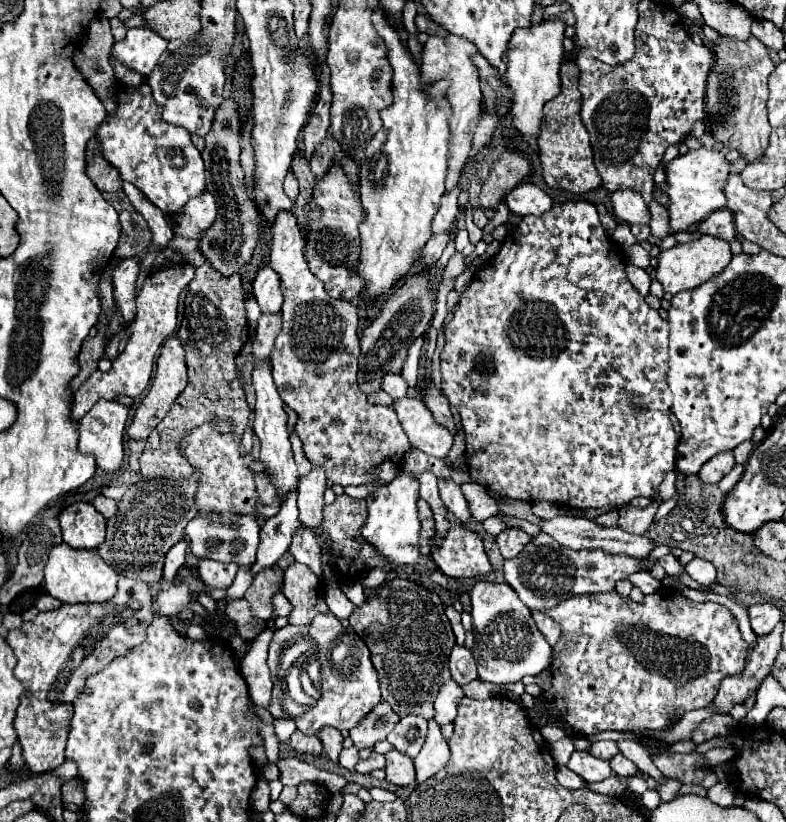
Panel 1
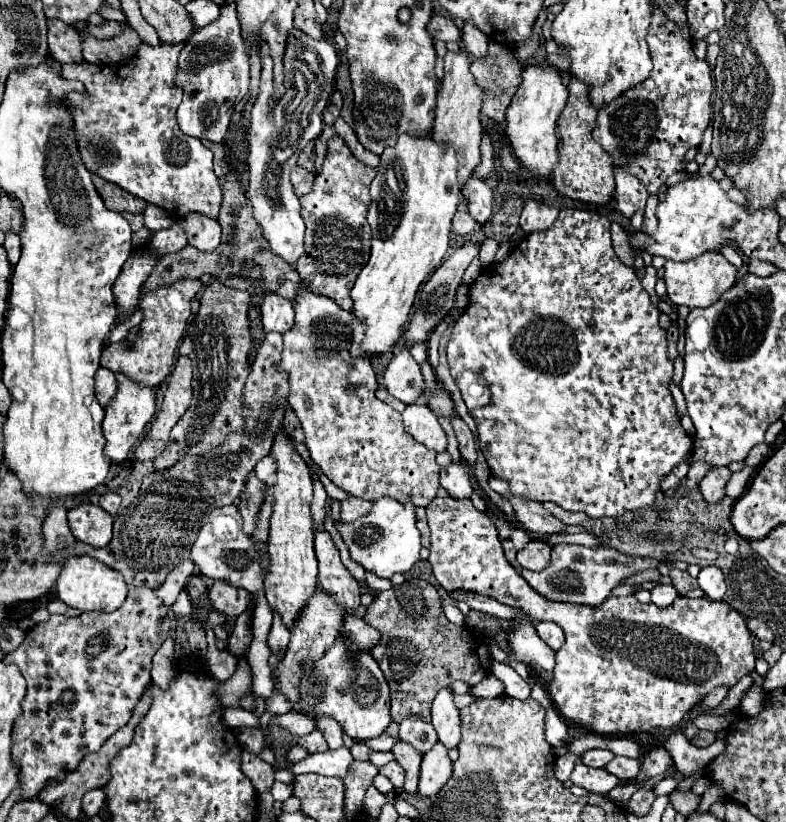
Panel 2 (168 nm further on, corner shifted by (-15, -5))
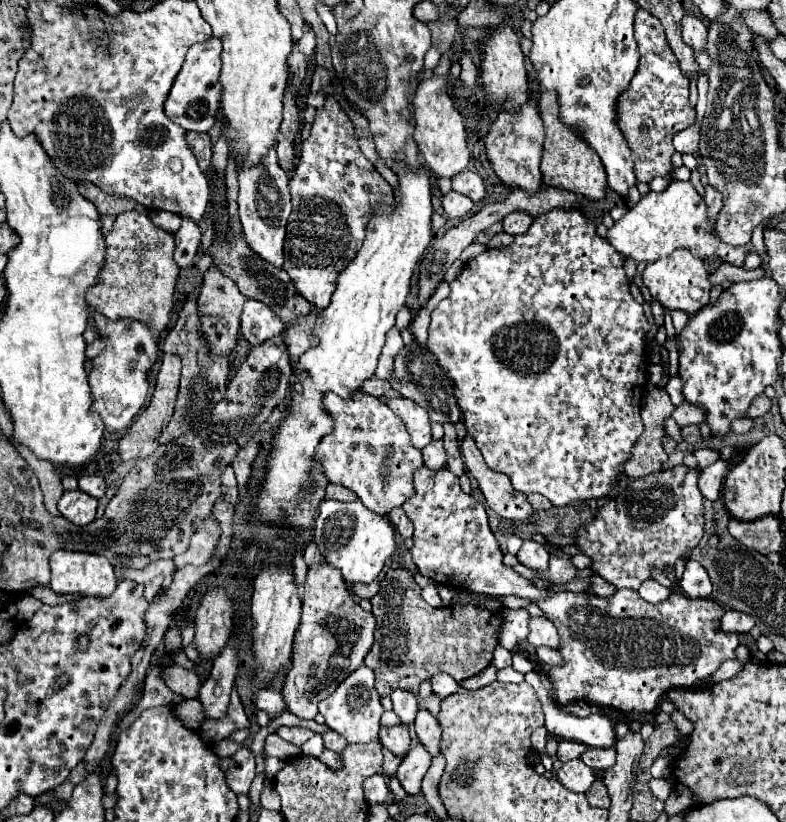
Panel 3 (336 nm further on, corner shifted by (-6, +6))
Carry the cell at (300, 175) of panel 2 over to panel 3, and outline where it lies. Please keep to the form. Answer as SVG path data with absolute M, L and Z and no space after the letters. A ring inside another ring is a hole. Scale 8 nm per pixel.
M280 138L276 144L276 154L278 154L278 164L282 170L290 172L294 168L294 148L292 142L286 138Z

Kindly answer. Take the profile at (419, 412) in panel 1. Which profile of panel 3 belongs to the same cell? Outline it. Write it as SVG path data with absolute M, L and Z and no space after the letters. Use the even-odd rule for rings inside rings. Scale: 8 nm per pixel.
M390 398L390 400L386 400L386 406L398 418L402 418L402 422L406 424L406 430L412 438L414 448L424 448L432 440L430 418L422 406L418 406L416 402L412 402L408 398Z

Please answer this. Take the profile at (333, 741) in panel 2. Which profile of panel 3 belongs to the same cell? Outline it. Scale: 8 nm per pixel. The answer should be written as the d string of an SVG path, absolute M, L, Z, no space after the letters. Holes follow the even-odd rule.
M326 562L308 570L302 588L302 620L294 634L292 668L286 674L282 698L292 714L304 720L314 720L320 698L330 696L348 674L362 666L364 656L370 652L374 642L376 620L352 600L342 574L334 572L334 568L330 568ZM312 666L316 666L314 676L310 672Z

